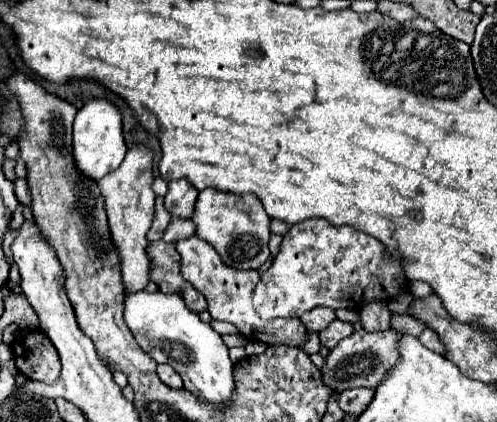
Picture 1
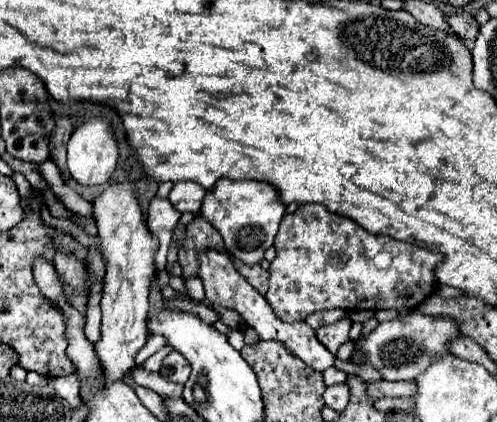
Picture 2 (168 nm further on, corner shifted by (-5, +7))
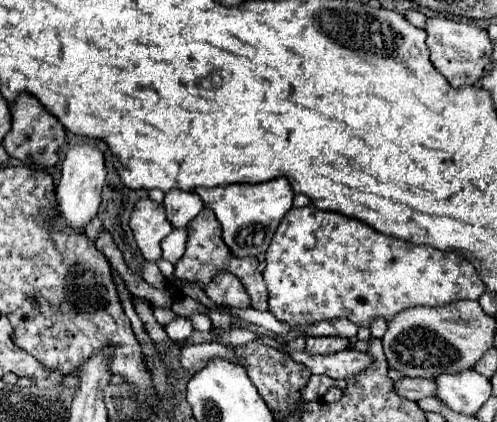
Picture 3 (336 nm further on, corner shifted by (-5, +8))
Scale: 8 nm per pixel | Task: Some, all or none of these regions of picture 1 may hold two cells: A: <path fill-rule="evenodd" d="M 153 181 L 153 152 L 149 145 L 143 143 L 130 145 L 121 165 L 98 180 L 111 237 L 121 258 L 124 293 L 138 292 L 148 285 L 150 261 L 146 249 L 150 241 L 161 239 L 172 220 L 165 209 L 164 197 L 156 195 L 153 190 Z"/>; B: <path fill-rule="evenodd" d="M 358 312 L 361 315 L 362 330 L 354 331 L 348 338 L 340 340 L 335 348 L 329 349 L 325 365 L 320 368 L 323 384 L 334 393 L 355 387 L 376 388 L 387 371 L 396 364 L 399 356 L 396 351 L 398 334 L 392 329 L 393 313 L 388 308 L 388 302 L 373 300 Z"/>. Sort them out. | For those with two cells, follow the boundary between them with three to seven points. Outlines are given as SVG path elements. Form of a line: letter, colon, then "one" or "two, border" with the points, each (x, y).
A: two, border (156, 195), (153, 200), (151, 225), (147, 231), (147, 237), (150, 240)
B: two, border (391, 329), (376, 330), (362, 330)

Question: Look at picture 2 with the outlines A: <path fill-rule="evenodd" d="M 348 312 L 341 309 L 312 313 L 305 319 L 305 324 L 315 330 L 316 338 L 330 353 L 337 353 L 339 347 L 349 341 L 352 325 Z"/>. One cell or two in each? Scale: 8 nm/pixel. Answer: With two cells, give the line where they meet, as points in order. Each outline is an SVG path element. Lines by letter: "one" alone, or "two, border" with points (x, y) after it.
A: two, border (347, 317), (342, 317), (335, 322), (322, 325), (315, 330)

